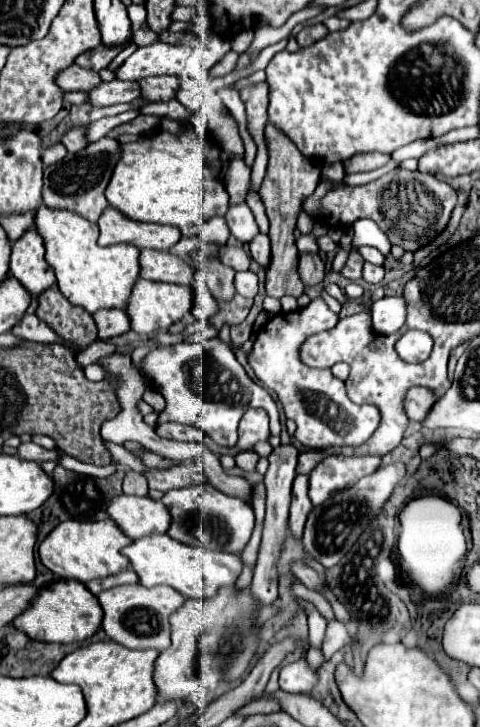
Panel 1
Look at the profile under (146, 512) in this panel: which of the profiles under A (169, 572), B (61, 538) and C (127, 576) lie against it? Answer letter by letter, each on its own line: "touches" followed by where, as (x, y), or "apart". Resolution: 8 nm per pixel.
A: touches (148, 535)
B: touches (119, 528)
C: apart

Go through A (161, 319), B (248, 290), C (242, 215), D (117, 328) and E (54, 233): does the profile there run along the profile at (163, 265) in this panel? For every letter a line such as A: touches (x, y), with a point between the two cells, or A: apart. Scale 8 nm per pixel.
A: touches (160, 281)
B: apart
C: apart
D: apart
E: touches (138, 264)

